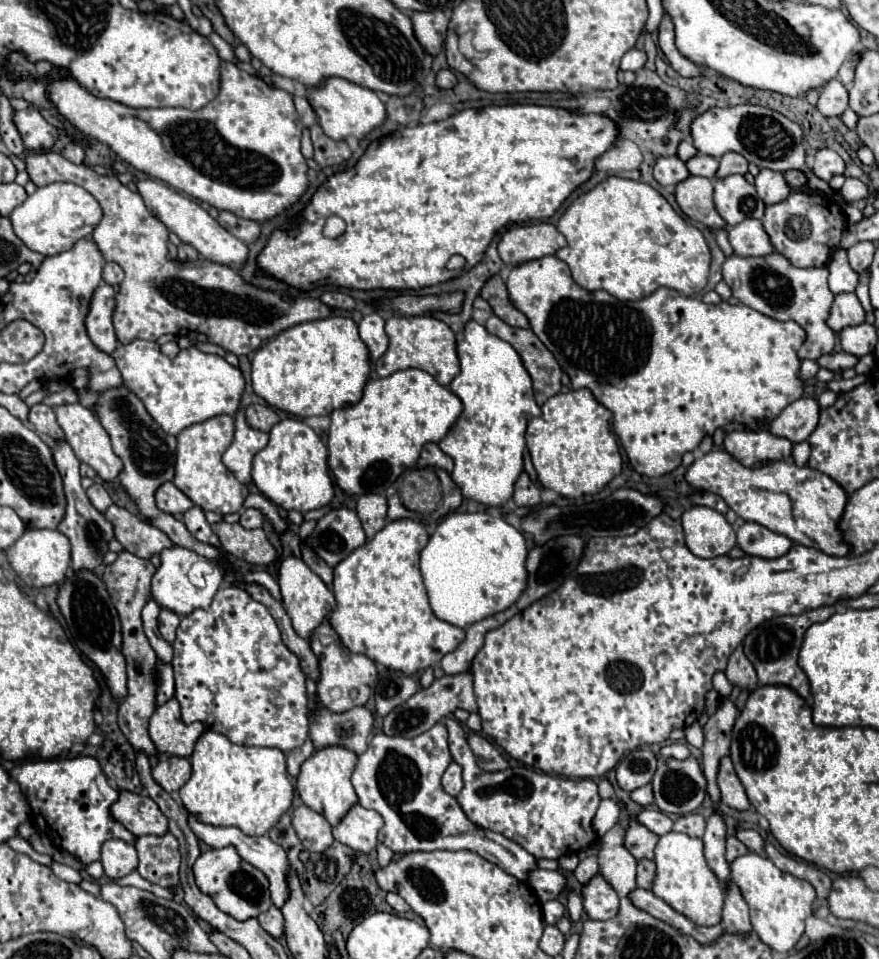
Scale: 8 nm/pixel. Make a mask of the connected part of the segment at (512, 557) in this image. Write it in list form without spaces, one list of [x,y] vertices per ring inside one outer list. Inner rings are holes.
[[[460,511],[448,515],[420,553],[420,571],[434,615],[464,629],[508,609],[526,587],[526,555],[524,535],[502,517]]]

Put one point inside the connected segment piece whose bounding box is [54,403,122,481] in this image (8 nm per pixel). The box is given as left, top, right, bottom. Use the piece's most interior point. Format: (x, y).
(82, 430)

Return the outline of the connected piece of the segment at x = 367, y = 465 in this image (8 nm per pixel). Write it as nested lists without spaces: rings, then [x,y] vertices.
[[[404,369],[384,379],[370,379],[358,403],[330,415],[328,467],[336,485],[346,495],[384,495],[406,467],[416,465],[424,443],[438,443],[446,437],[460,413],[462,401],[422,369]]]

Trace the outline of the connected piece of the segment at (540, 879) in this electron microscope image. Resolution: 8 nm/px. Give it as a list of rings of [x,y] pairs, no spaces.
[[[546,869],[532,871],[528,877],[528,883],[536,891],[542,903],[558,899],[560,893],[568,891],[568,881],[560,871],[546,871]]]

